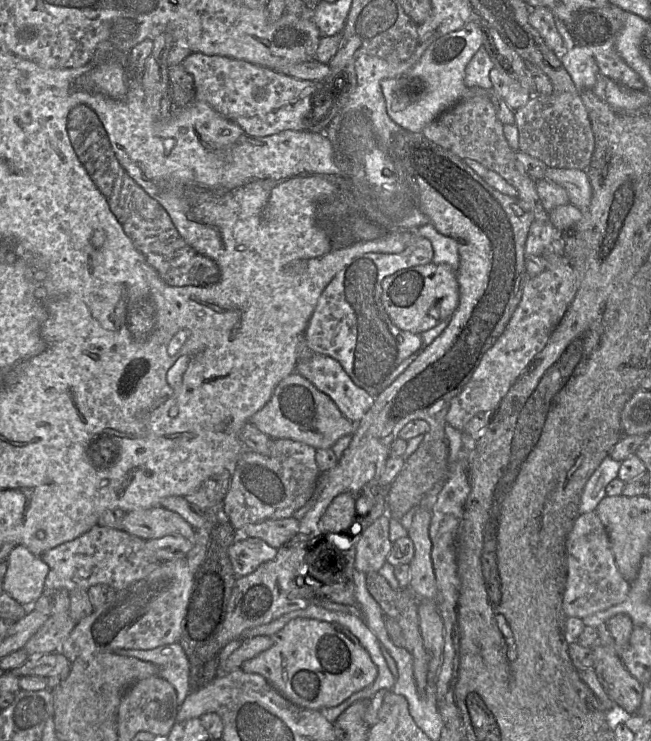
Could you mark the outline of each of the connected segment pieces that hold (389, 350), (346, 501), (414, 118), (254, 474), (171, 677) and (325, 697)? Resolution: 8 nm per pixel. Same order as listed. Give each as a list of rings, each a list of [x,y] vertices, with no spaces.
[[[409,232],[408,244],[401,253],[366,253],[341,269],[320,295],[305,331],[312,352],[338,361],[351,380],[374,397],[388,387],[387,378],[397,366],[422,344],[420,334],[403,331],[392,323],[381,302],[384,278],[433,260],[430,241]]]
[[[348,492],[340,493],[329,504],[319,521],[324,532],[342,532],[349,528],[356,516],[356,500]]]
[[[476,18],[463,28],[435,40],[422,54],[420,60],[400,77],[381,82],[386,112],[389,118],[403,130],[419,134],[440,114],[463,99],[487,95],[490,91],[479,87],[466,87],[465,70],[484,43],[484,26]]]
[[[273,439],[268,455],[245,449],[234,467],[228,493],[223,500],[223,517],[238,534],[248,524],[292,517],[315,496],[321,474],[315,454],[314,447],[291,439]]]
[[[178,642],[150,650],[116,649],[113,653],[155,664],[159,669],[158,676],[175,688],[178,707],[190,693],[190,662]]]
[[[297,617],[271,638],[272,645],[246,660],[241,669],[260,674],[297,706],[318,711],[337,706],[377,677],[377,667],[368,651],[348,628],[338,623]]]

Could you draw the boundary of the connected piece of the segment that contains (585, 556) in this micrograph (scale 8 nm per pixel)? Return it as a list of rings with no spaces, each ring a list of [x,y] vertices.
[[[596,511],[580,514],[565,541],[567,582],[562,608],[567,617],[584,618],[625,601],[630,583],[617,567],[606,528]]]

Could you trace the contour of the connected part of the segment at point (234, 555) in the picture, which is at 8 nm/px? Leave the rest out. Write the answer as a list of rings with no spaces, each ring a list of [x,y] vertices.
[[[240,537],[228,548],[228,556],[237,577],[254,572],[261,564],[273,560],[278,549],[256,537]]]

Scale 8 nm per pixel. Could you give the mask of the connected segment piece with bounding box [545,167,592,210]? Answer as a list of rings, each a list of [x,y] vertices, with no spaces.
[[[548,167],[545,179],[563,187],[569,196],[570,204],[579,210],[586,209],[592,199],[592,187],[586,171]]]

